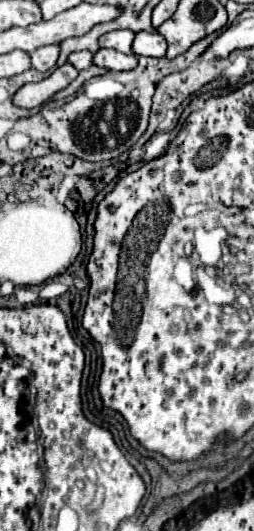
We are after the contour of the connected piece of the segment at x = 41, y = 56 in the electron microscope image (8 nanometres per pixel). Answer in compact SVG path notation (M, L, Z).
M49 44L49 46L41 46L37 50L33 50L31 54L31 66L39 72L47 72L55 66L57 58L59 58L59 46L57 44Z

